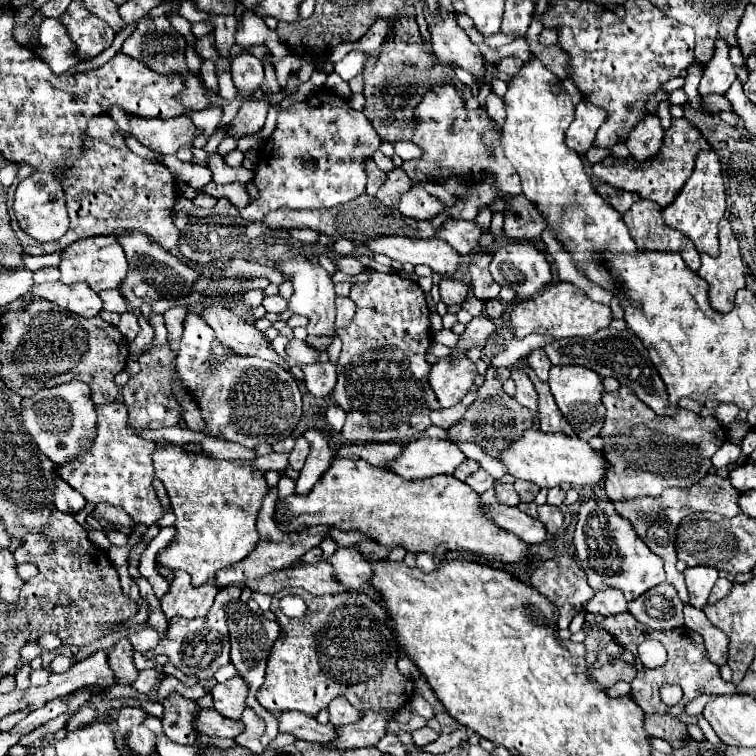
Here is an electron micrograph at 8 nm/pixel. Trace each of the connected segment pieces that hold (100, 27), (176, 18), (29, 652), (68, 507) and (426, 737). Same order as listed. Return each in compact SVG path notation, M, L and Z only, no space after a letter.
M80 1L70 3L68 11L60 17L60 21L68 27L68 33L76 43L78 55L82 59L100 55L104 49L112 45L116 35L106 21L88 13Z
M172 13L168 19L170 19L172 25L176 27L176 31L180 31L180 33L186 37L188 45L190 45L192 49L196 49L196 37L194 37L194 33L192 33L192 25L190 25L190 21L186 21L184 17L180 17L180 15L176 15L176 13Z
M28 641L28 645L20 651L20 655L26 659L26 661L32 661L36 655L42 655L44 649L38 645L38 641Z
M54 471L54 485L56 485L56 495L54 495L54 507L64 513L76 513L86 505L86 499L76 493L76 489L68 487L68 483Z
M422 727L422 729L416 729L416 731L412 733L412 739L414 739L414 745L422 747L422 745L426 745L426 743L436 741L436 739L438 739L438 733L432 731L430 727Z

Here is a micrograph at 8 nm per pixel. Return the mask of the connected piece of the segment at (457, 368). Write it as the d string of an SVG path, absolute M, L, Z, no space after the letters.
M466 355L438 357L428 373L432 391L436 393L442 407L452 407L468 393L474 377L478 375L476 365Z

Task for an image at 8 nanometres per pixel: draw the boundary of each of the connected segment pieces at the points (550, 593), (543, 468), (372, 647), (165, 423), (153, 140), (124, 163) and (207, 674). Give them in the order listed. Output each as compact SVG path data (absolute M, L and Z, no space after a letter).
M554 557L544 561L530 575L530 583L558 607L560 629L568 629L570 621L594 595L594 589L586 583L584 569L578 567L572 557Z
M528 429L520 441L514 441L510 449L500 455L500 461L508 467L514 479L532 481L542 489L558 487L562 483L572 487L594 487L604 481L610 469L608 459L586 441L562 433L542 433L540 429Z
M294 589L292 593L306 601L306 613L300 619L286 617L278 605L288 593L280 591L272 597L270 609L278 617L282 635L270 651L266 677L256 693L264 709L272 713L300 711L316 717L334 697L344 695L354 707L364 711L386 709L394 713L414 697L412 679L404 677L396 667L400 649L382 605L356 591L324 597L314 597L304 589Z
M168 345L152 347L138 357L140 373L130 377L130 381L122 387L122 403L128 407L128 427L130 429L162 429L178 425L182 417L182 407L172 395L172 379L178 377L174 369L176 355Z
M188 115L172 119L142 119L130 117L134 137L152 151L162 155L174 155L180 147L192 145L196 137L196 125Z
M86 141L84 155L70 171L66 171L66 207L70 215L70 227L66 235L54 243L38 243L24 231L18 231L18 239L28 255L48 255L64 249L76 239L92 235L114 235L116 231L136 229L148 235L166 251L172 251L180 237L170 219L174 201L174 177L166 165L152 163L134 155L124 143L102 143L102 147L98 147Z
M230 585L226 589L222 589L214 601L214 607L210 609L210 613L206 617L200 619L184 619L184 617L172 617L168 631L164 635L160 635L160 641L154 649L146 651L144 655L148 659L154 659L156 655L164 653L168 655L170 663L174 663L182 673L196 677L198 681L210 681L216 673L218 667L228 665L230 663L230 645L228 645L228 625L226 625L226 605L230 601L240 599L242 595L242 587L238 585Z

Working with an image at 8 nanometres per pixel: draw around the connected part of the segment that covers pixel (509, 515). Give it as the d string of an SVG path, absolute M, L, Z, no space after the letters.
M488 489L484 495L482 495L482 501L484 501L484 507L490 509L490 515L492 515L492 521L496 525L500 525L502 529L514 533L516 537L520 537L522 541L526 541L528 545L534 545L534 543L544 543L548 533L544 529L544 525L532 517L528 517L526 513L522 513L518 507L506 507L506 505L500 505L494 497L494 489Z

